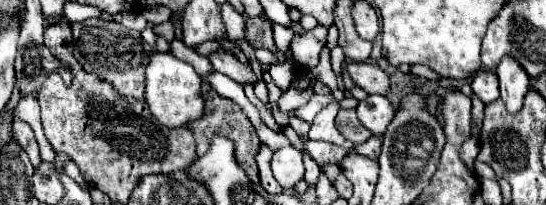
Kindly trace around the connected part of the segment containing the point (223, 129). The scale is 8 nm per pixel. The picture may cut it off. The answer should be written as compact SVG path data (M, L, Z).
M206 83L204 89L206 89L206 91L204 91L206 113L204 113L202 119L198 119L198 121L194 121L194 123L188 125L188 129L194 133L198 153L202 155L202 153L208 151L208 147L210 147L214 135L228 137L228 139L234 141L234 157L236 157L236 163L246 171L246 175L250 177L252 183L258 183L258 167L256 167L254 157L256 157L256 153L258 153L258 149L260 149L260 139L258 139L258 135L256 135L256 129L252 127L250 119L244 115L244 111L242 111L236 103L232 103L232 101L220 97L216 91L212 91L212 87L210 87L208 83Z

